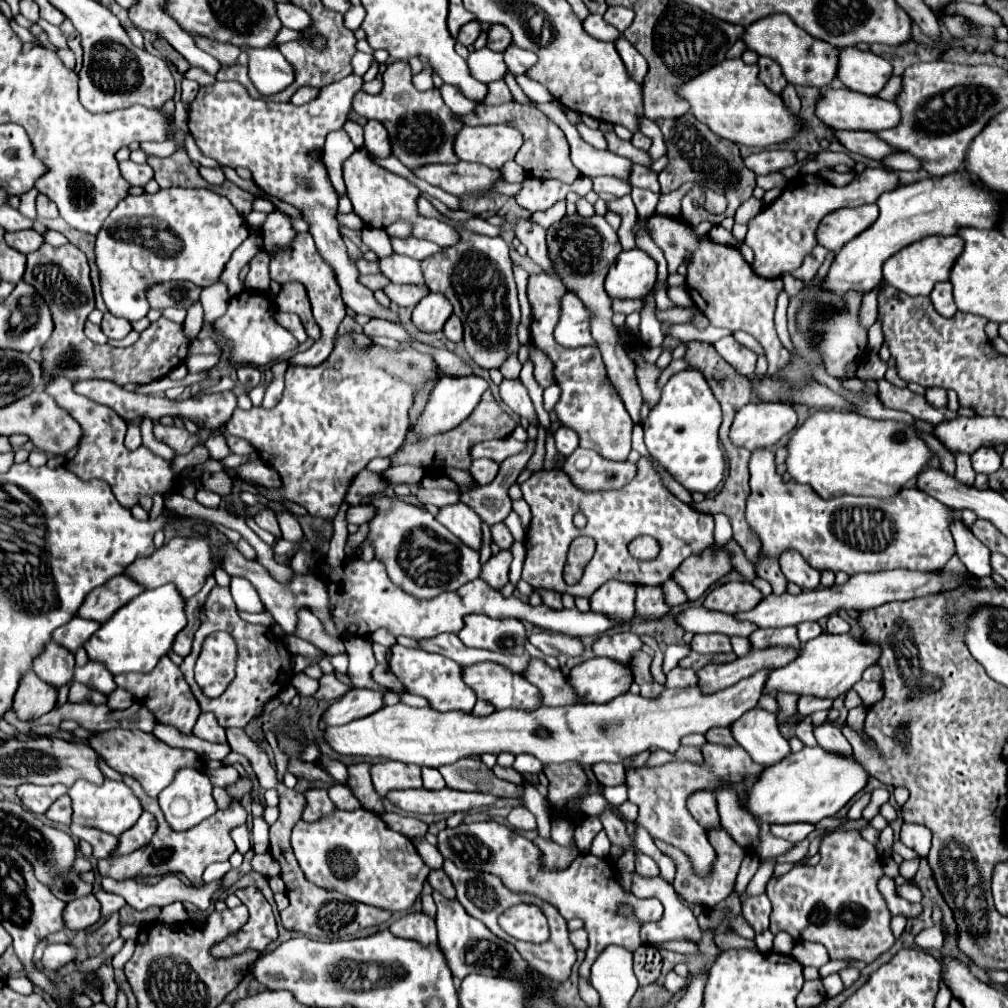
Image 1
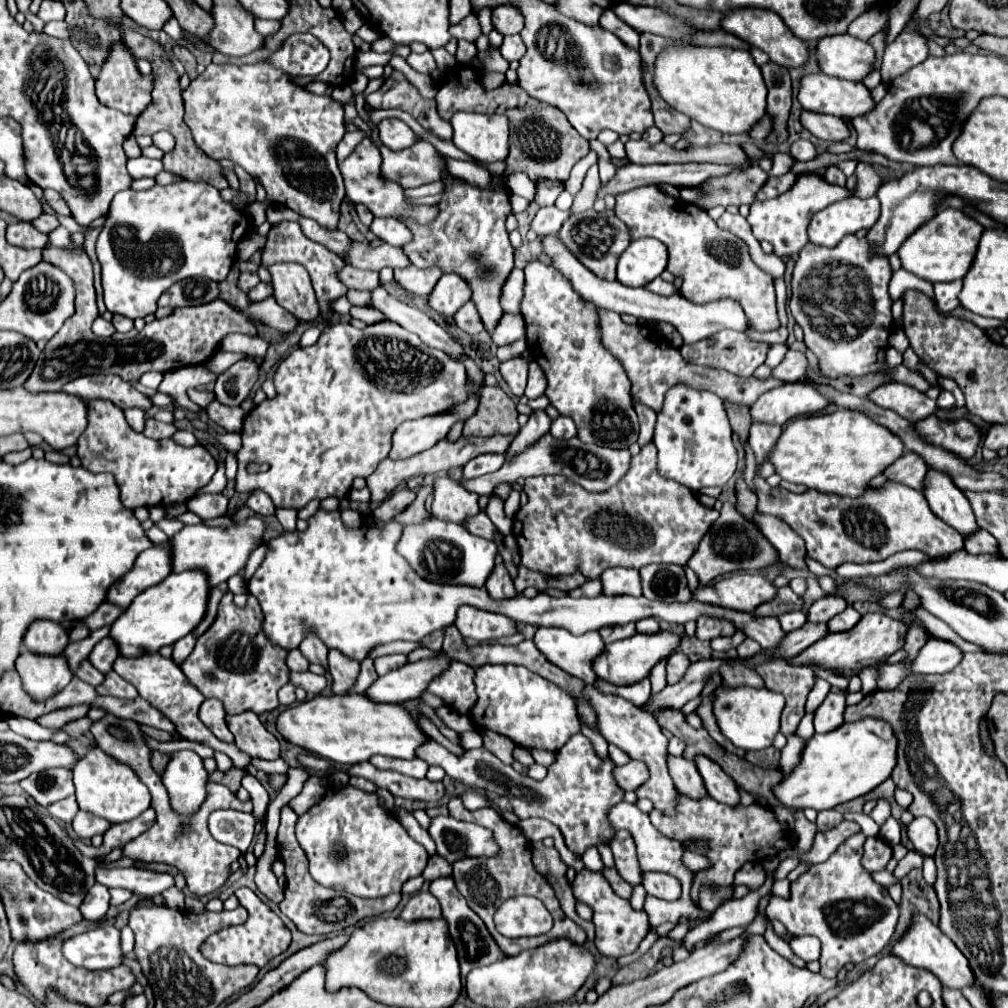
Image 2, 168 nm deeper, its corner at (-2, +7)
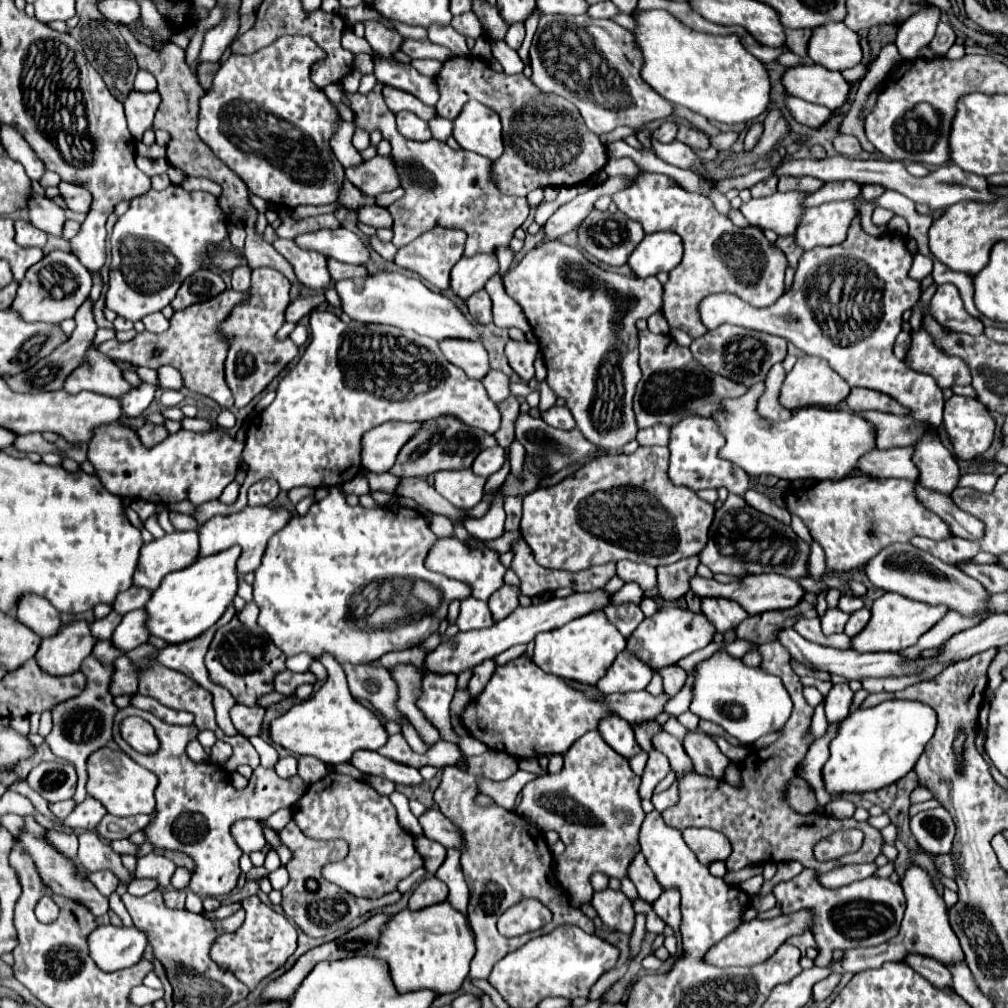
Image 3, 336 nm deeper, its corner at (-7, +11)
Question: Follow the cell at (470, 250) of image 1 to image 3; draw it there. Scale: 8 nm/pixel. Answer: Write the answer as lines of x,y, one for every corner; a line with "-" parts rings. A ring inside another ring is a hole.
377,83
367,95
347,95
351,101
351,111
355,113
355,125
373,131
381,129
383,137
391,143
391,155
403,175
401,187
405,187
405,195
391,203
387,209
393,215
393,243
395,247
405,247
407,243
421,237
425,231
435,227
445,229
461,229
467,233
467,245
463,255
495,255
499,247
509,247
513,239
513,231
523,225
529,215
527,199
521,197
505,197
499,187
491,179
493,161
471,153
471,151
453,151
447,143
437,139
429,141
411,141
399,135
395,127
395,115
387,109
381,97
383,83

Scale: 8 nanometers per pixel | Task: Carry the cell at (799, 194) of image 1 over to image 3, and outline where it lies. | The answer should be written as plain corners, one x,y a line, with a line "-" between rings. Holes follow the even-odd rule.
805,191
775,193
763,199
751,199
749,203
743,203
739,211
751,225
771,229
779,237
789,237
797,231
807,197
809,193

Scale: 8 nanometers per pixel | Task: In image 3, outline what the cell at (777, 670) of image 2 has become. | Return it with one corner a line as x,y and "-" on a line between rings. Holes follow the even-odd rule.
777,641
763,643
757,647
757,651
761,653
761,669
771,675
777,675
793,699
793,713
789,721
785,723
785,727
781,729
783,735
773,745
761,751
753,751
743,761
741,765
743,787
741,789
731,787
711,777
703,777
699,773
689,773
681,777
677,781
679,801
661,813
663,821
679,831
687,827
709,827
709,829
721,831
733,847
731,855
727,857
729,871
739,871
747,865
767,863
767,861
777,861
777,863
799,861
803,867
811,867
821,873
833,867
845,865
845,863
873,863
881,855
881,849
885,843
879,829
871,827
869,823
859,823
855,819
835,819
829,815
823,817
815,813
799,815
791,811
787,803
783,803
783,787
787,785
787,779
791,779
791,775
797,773
797,765
803,761
809,749
809,743
811,743
811,739
807,737
807,729
813,717
813,707
803,697
803,683
791,669
791,657
787,655
787,651
783,651
783,647
779,647
-
851,827
857,827
865,833
863,847
855,855
845,855
843,859
835,863
819,863
813,853
815,845
821,839
829,837
831,833
841,831
841,829
851,829

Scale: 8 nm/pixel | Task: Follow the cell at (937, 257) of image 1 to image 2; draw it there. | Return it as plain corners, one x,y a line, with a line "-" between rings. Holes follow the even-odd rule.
946,207
938,215
934,215
930,223
918,227
918,231
914,231
914,235
906,239
906,243
902,243
902,247
898,249
902,267
932,283
962,279
970,269
970,263
974,261
974,251
978,249
978,239
982,237
982,231
984,227
978,221
970,219
962,211

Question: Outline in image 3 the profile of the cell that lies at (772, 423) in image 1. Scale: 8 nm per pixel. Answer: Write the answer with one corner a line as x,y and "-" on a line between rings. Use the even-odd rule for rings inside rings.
799,357
795,367
787,373
781,391
779,391
779,403
793,411
799,407
809,407
809,405
821,405
821,407
833,407
837,403
841,403
847,395
849,395
851,387
847,385
845,379
841,379
835,371
831,371
831,367
827,367
827,363
819,357

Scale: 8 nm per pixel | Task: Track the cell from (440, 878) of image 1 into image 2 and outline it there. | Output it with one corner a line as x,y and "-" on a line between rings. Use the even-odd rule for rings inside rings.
438,853
436,855
430,855
428,865
426,865
422,877
426,881
434,881
438,877
448,877
448,875
452,875
452,865
446,859
442,859

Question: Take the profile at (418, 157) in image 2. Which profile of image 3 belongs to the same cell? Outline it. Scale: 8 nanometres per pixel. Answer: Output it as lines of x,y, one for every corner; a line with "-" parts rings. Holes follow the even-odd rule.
375,155
359,167
345,169
345,175
367,197
377,197
379,193
393,191
401,185
401,177
391,155

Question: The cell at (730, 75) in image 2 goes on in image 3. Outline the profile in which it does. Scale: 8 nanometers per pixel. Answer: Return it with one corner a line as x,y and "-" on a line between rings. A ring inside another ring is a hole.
643,11
633,15
637,21
635,39
639,49
643,51
643,69
641,77
645,83
649,83
661,97
667,101
679,103
683,107
689,107
691,111
707,117
709,121
717,123
727,123
727,125
739,125
739,123
749,123
757,119
769,103
769,73
765,65
755,59
739,41
735,35
707,35
693,31
685,25
681,25
673,15
667,11

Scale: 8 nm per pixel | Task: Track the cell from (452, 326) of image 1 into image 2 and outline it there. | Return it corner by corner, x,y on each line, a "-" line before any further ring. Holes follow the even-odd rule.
466,303
464,307
460,307
460,311
454,315
454,321
456,321
456,325
462,329
462,331
466,331
466,333
470,333
470,335
478,335
482,329
484,329
484,325
482,325
482,319
480,319
480,315
478,315
478,309
474,307
474,303

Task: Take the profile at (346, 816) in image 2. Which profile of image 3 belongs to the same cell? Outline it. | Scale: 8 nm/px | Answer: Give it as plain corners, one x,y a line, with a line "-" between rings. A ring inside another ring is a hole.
329,773
321,781
309,785
297,801
293,813
299,829
311,839
343,839
349,845
345,859
327,863
323,877
355,897
377,899
397,889
397,883
423,867
423,855
415,847
415,837
399,827
395,807
389,797
379,795
365,781
349,775

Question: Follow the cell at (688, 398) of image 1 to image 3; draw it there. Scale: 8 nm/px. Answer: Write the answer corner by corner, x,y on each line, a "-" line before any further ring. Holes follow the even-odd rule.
687,415
677,425
671,427
671,435
669,435
669,451
671,451
671,457
669,457
669,479
675,485
685,485
685,487
689,487
693,491
725,487
729,493
743,495
747,489
755,489
755,491
763,494
783,498
783,493
785,493
787,488
768,487
761,485
761,483
755,483
751,487
749,485
749,477
747,477
747,473
741,467
737,467
737,465
729,463
727,459
719,457
719,449
723,445
725,445
725,437
721,435
719,425
717,425
717,421
711,415
709,417

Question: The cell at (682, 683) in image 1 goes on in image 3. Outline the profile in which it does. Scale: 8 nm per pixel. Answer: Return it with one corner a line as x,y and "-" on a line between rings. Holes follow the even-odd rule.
671,665
671,667
665,667
665,669
659,669
659,673
663,675
663,687
667,691
667,695
677,695
677,691
683,687
685,679
687,679
687,673
685,669
681,669
679,665

